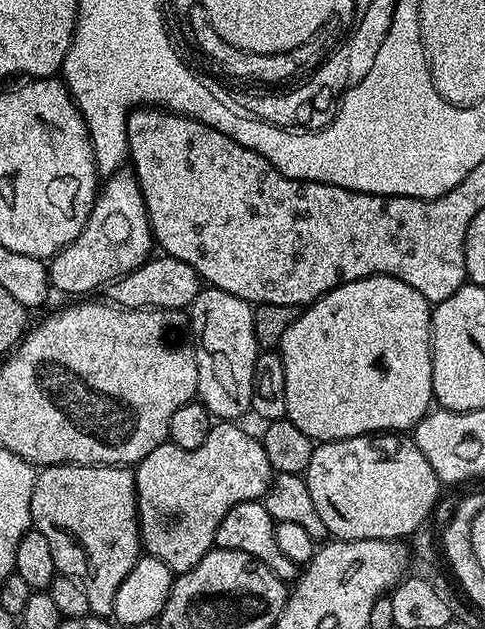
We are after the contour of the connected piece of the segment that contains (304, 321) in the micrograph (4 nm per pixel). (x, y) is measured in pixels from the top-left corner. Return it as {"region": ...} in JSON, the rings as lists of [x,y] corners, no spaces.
{"region":[[[363,277],[357,281],[346,281],[337,289],[331,289],[327,295],[312,302],[297,316],[290,327],[286,327],[286,335],[282,335],[278,352],[282,359],[282,367],[286,371],[286,411],[287,420],[298,427],[313,442],[341,441],[347,437],[363,437],[380,435],[385,431],[408,431],[417,421],[424,418],[433,404],[432,395],[432,310],[433,306],[421,293],[414,291],[397,277]]]}

